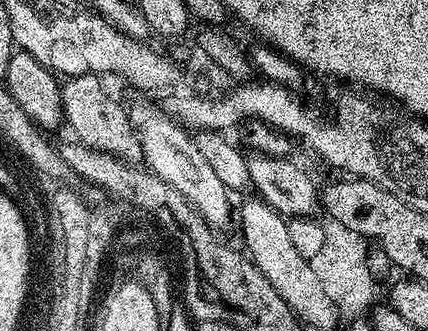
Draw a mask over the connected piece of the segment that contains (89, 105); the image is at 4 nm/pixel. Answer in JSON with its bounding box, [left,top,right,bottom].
[61,73,142,163]

